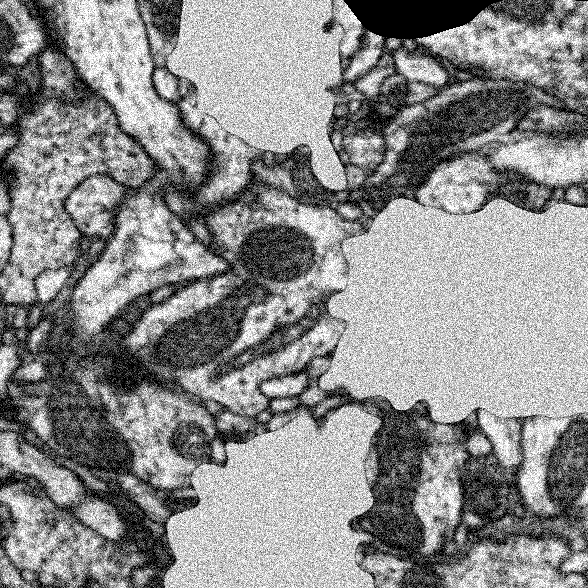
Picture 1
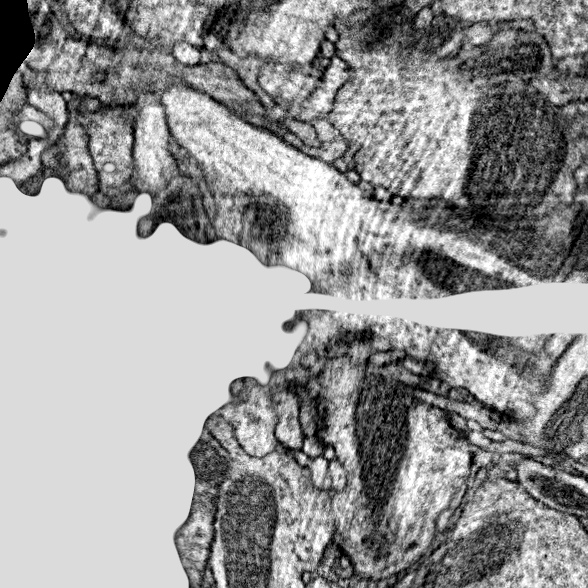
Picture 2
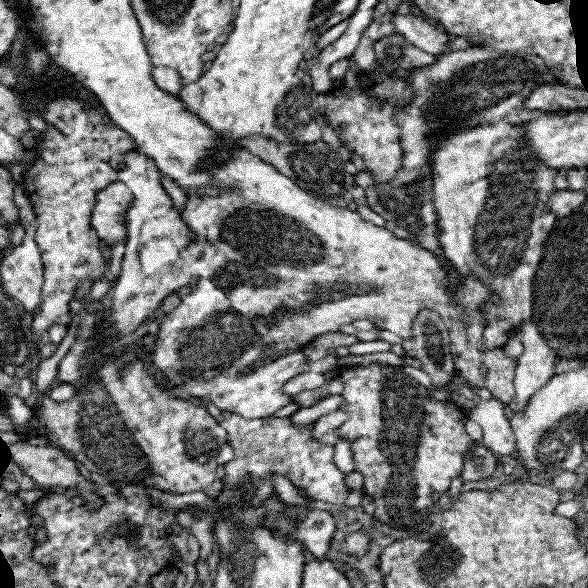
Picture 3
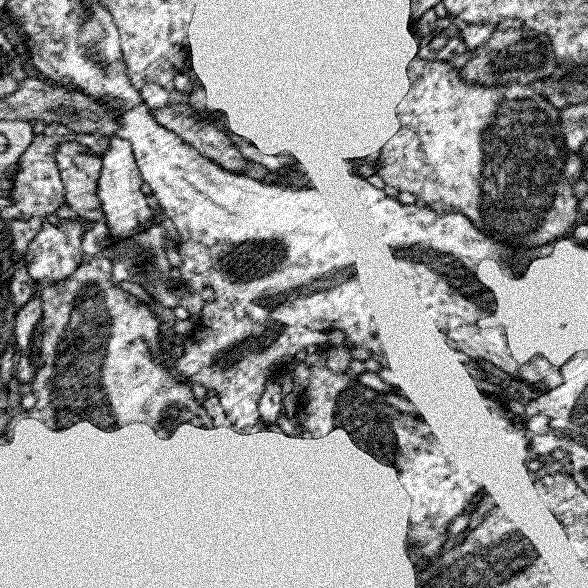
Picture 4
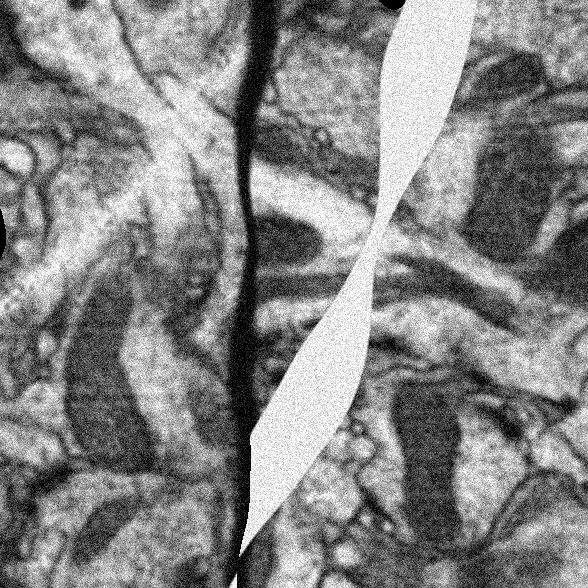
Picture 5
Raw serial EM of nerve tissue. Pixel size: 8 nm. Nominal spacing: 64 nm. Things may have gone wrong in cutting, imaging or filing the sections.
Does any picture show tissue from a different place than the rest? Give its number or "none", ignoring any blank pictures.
none

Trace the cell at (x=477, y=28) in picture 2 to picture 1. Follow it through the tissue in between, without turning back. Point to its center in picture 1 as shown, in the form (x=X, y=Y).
(x=418, y=68)

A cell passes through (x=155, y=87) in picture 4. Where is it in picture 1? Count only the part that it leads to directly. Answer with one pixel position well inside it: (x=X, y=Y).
(x=166, y=83)

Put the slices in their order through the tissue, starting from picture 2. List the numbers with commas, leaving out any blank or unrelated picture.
2, 4, 5, 3, 1

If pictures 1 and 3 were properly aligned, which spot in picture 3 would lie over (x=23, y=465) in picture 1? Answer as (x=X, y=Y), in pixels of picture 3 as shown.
(x=58, y=480)

